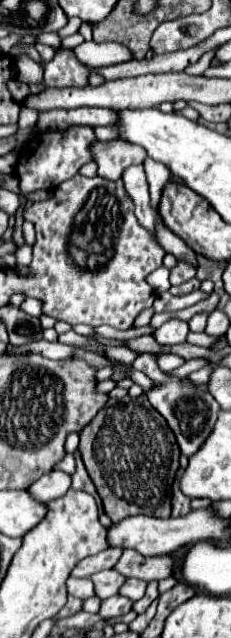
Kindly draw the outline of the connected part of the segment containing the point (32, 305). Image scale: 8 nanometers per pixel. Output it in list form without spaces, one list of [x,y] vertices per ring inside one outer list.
[[[26,297],[23,303],[19,306],[26,315],[32,315],[32,317],[40,317],[42,313],[42,301],[38,299]]]

